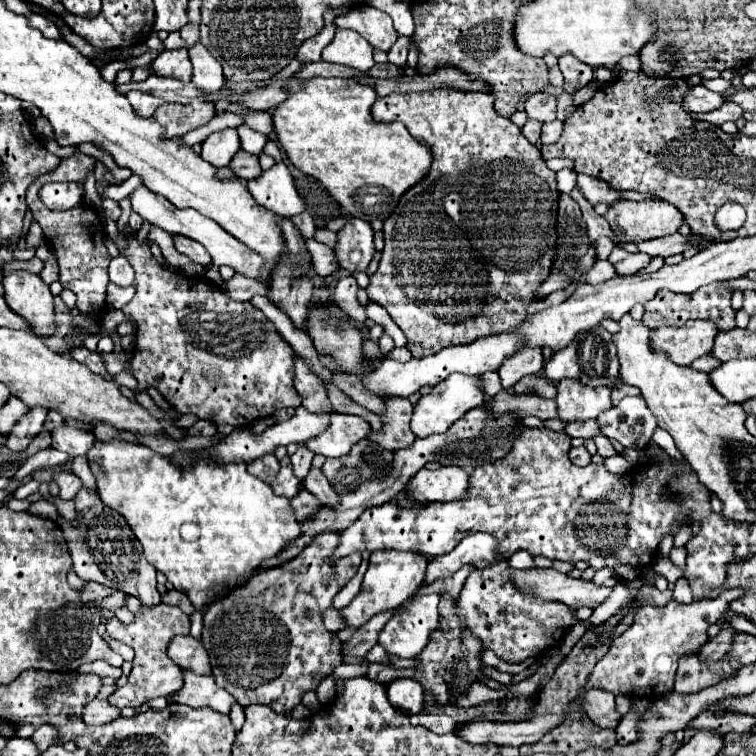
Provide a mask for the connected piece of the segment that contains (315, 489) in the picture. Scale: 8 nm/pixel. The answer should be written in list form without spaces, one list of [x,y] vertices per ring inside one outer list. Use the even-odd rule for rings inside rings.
[[[311,468],[311,470],[309,470],[309,474],[307,474],[305,480],[303,480],[303,488],[305,488],[307,492],[311,492],[313,496],[317,496],[321,504],[335,506],[337,500],[339,500],[339,496],[333,492],[333,488],[329,486],[325,474],[323,474],[319,468]]]

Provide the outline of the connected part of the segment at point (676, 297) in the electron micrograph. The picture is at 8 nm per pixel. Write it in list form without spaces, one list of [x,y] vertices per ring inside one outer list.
[[[713,282],[709,286],[699,288],[693,294],[673,294],[669,290],[661,290],[651,302],[645,304],[643,322],[649,328],[659,326],[683,326],[687,320],[711,320],[719,330],[735,328],[735,312],[731,308],[731,292],[723,286],[723,282]]]

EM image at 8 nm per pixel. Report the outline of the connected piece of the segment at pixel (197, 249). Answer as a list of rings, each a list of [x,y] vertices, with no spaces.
[[[173,236],[173,244],[175,244],[175,248],[177,248],[179,254],[189,256],[191,260],[195,260],[195,262],[199,262],[203,266],[207,266],[211,262],[207,250],[201,244],[197,244],[195,240],[189,240],[185,236]]]

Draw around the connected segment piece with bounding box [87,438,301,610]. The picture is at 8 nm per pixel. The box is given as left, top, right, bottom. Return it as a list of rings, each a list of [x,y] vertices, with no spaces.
[[[97,440],[95,446],[87,452],[87,460],[89,460],[89,466],[95,468],[95,478],[97,478],[97,494],[101,496],[103,504],[117,510],[125,520],[127,524],[131,526],[135,538],[141,542],[143,546],[143,554],[145,558],[149,560],[149,564],[153,564],[155,570],[163,572],[167,576],[167,580],[173,584],[175,590],[179,592],[185,592],[189,596],[189,600],[193,602],[193,606],[197,610],[203,610],[207,604],[211,604],[215,598],[223,598],[227,594],[227,584],[235,584],[239,582],[243,576],[249,576],[257,570],[257,566],[269,558],[269,556],[277,556],[285,546],[287,542],[295,540],[299,534],[301,534],[301,524],[295,520],[293,516],[293,510],[289,506],[289,500],[285,496],[275,496],[271,486],[265,484],[263,480],[251,476],[247,472],[247,464],[209,464],[209,460],[201,460],[201,464],[197,464],[197,468],[177,468],[173,462],[171,462],[171,456],[161,456],[157,452],[153,452],[151,448],[143,446],[143,444],[131,444],[127,440],[109,440],[109,442],[101,442]]]

